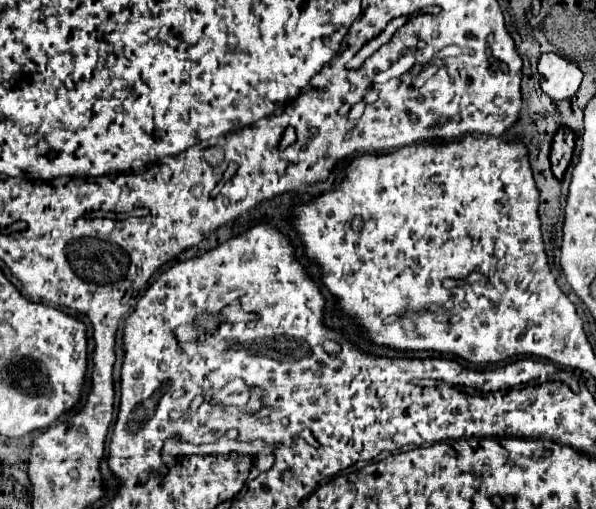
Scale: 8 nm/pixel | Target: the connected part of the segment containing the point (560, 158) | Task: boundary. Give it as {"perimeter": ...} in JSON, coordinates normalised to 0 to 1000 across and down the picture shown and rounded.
{"perimeter":[[[936,251],[930,275],[926,275],[926,303],[923,303],[923,318],[926,318],[926,338],[936,354],[943,354],[950,330],[960,318],[960,303],[963,303],[963,263],[953,251]]]}

